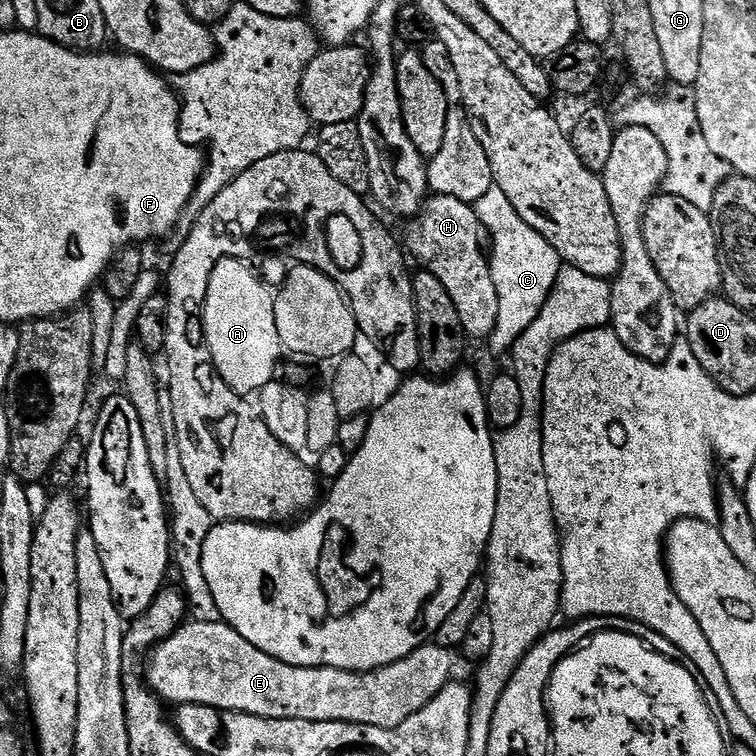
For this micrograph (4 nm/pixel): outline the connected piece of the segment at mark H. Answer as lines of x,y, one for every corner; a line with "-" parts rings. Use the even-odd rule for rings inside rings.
432,194
425,200
420,213
411,217
407,224
403,240
407,255
413,261
416,259
423,271
434,274
434,278
446,286
469,341
487,341
494,326
498,326
498,290
494,290
486,233
475,207
458,198

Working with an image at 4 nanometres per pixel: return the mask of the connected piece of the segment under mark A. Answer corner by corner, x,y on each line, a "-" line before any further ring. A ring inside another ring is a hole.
224,257
215,264
204,303
204,339
211,352
217,375
223,383
230,386
238,396
252,396
275,379
276,368
284,349
276,327
275,295
261,277
255,271
253,273
244,262
239,257

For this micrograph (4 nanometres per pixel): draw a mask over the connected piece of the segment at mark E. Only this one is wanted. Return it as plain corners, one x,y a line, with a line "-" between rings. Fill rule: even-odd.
192,620
181,624
180,629
173,636
166,638
161,644
157,644
152,649
150,653
152,661
149,664
147,661
146,664
146,683
161,701
167,702
169,700
172,706
201,704
202,706
214,706
222,710
234,710
242,714
254,714
258,718
282,718
283,720
301,720
302,722
354,722
355,724
365,724
375,728
397,728
402,726
402,722
406,722
406,718
418,714
418,710
425,708
453,679
452,656
454,656
453,649
444,648
435,642
429,642
422,645
418,650
406,654
406,658
402,658
390,666
375,668
372,672
347,672
341,668
303,668
302,666
290,666
286,662
278,662
278,658
270,658
270,654
258,650
258,646
250,646
250,642
246,642
246,638
242,638
242,634
238,634
238,630
234,630
228,624

